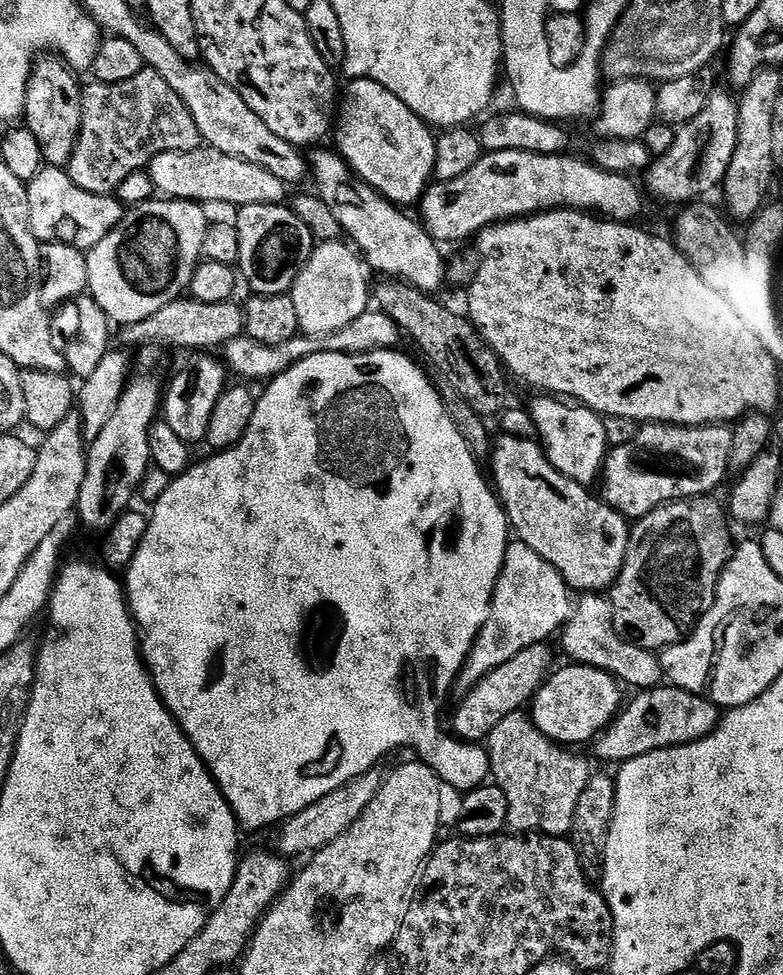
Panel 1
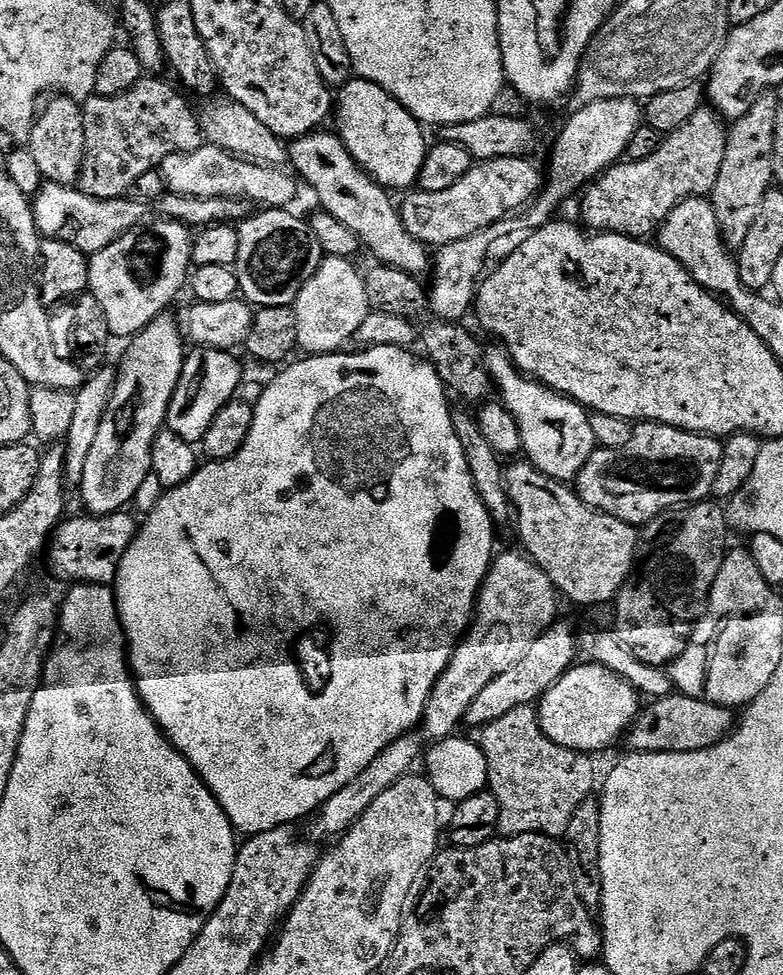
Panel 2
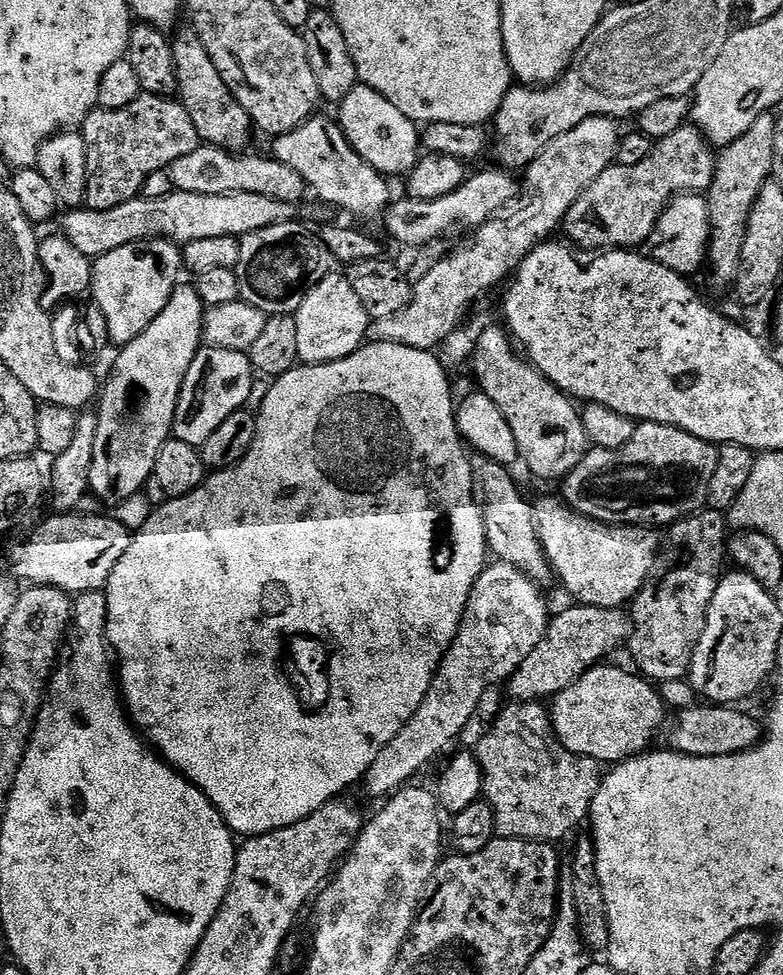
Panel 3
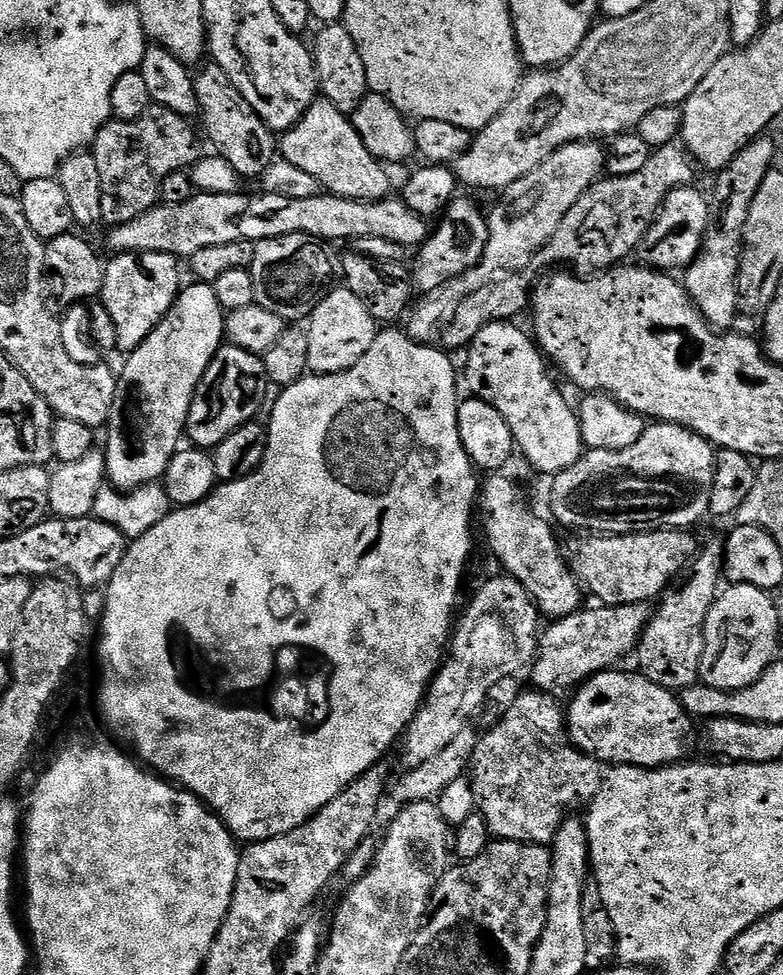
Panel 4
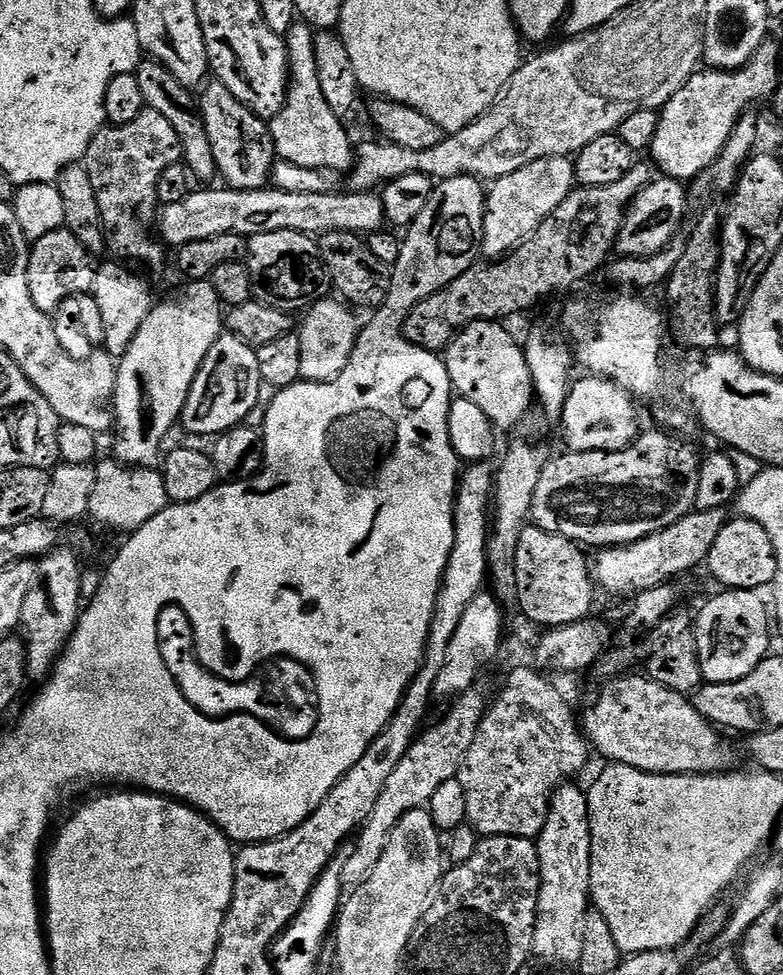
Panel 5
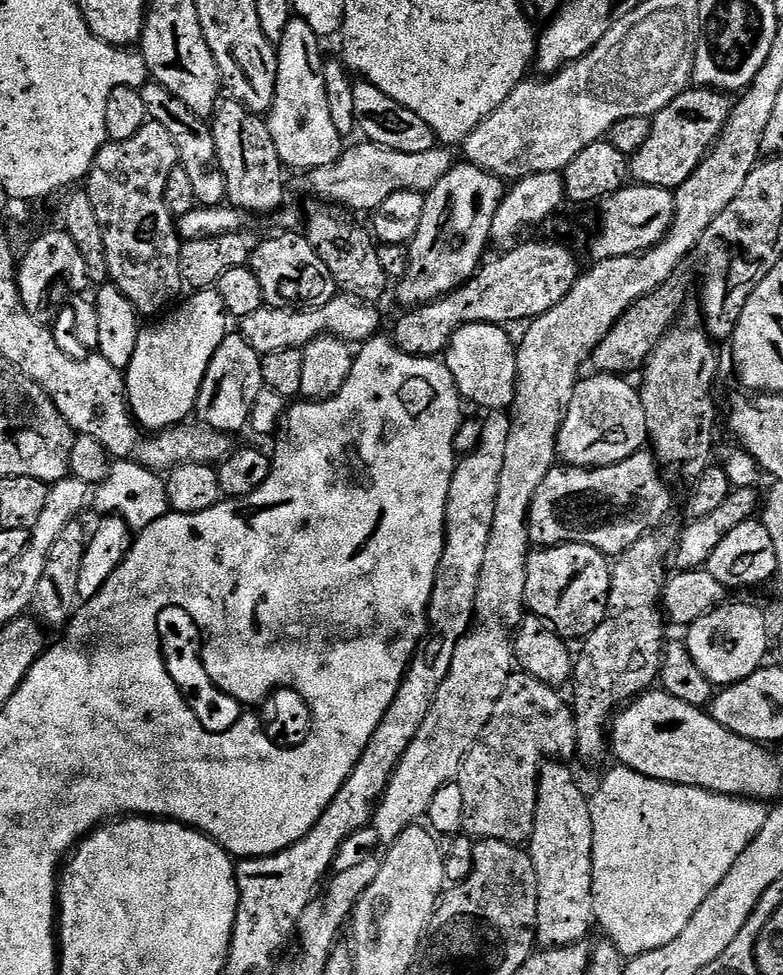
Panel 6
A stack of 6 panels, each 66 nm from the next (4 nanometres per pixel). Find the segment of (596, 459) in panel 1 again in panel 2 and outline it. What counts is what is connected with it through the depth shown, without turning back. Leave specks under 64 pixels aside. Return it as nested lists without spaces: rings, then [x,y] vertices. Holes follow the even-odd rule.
[[[485,347],[486,366],[498,396],[500,392],[499,403],[517,423],[523,455],[528,455],[525,456],[527,463],[555,480],[575,481],[576,475],[586,466],[598,447],[589,409],[577,400],[571,400],[568,396],[547,388],[539,380],[533,380],[512,363],[507,348],[495,347]]]

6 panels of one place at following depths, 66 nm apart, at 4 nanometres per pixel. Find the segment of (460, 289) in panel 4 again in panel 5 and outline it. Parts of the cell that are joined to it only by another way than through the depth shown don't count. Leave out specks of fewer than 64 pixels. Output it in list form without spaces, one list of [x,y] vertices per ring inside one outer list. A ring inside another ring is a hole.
[[[567,156],[530,162],[522,166],[522,170],[514,170],[514,174],[491,181],[484,209],[483,255],[495,262],[515,252],[525,240],[534,235],[547,216],[552,216],[554,210],[566,202],[576,187],[576,166]]]

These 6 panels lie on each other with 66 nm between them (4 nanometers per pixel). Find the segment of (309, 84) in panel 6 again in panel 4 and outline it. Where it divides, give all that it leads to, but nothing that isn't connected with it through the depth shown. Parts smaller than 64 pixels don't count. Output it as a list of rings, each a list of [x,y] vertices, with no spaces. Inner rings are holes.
[[[313,100],[300,120],[284,132],[279,140],[279,155],[298,170],[306,170],[306,174],[310,174],[310,178],[314,178],[325,193],[347,200],[382,200],[389,195],[388,176],[384,173],[385,165],[366,151],[360,135],[353,130],[349,117],[339,112],[328,100]]]

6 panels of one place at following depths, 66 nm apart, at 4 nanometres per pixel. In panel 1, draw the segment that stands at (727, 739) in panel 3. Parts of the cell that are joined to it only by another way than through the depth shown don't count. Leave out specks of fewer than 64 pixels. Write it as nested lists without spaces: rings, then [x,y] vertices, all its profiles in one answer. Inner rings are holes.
[[[664,684],[639,691],[635,696],[629,704],[627,701],[616,719],[593,743],[592,747],[600,759],[621,764],[654,750],[669,751],[678,745],[693,744],[711,734],[722,719],[721,709],[709,698],[673,685]]]

